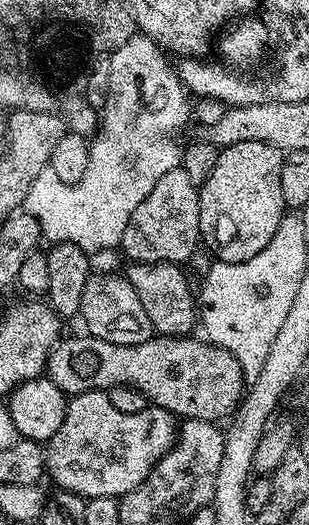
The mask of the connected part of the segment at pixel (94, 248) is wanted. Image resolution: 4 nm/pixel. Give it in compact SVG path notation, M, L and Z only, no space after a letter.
M137 32L133 38L126 40L126 44L122 44L122 48L113 51L108 58L110 70L110 86L109 95L106 96L106 104L102 111L102 134L104 130L104 146L108 150L89 149L88 163L86 164L86 173L83 174L82 180L78 180L74 184L64 184L62 180L58 180L58 176L52 170L40 170L38 177L34 179L34 184L30 184L30 192L26 192L26 200L23 204L23 209L30 216L38 220L41 226L41 232L45 239L50 240L49 243L65 242L66 244L76 244L78 248L82 248L90 256L96 256L99 250L116 250L120 245L122 236L126 232L126 224L130 220L130 216L138 208L138 204L142 204L142 200L146 200L146 196L150 196L150 188L154 188L154 184L158 184L158 180L162 180L162 176L166 176L166 172L177 169L180 164L181 151L176 150L176 142L172 137L187 124L188 118L190 122L190 95L180 83L180 75L177 71L168 64L164 59L165 53L157 43L153 42L146 34Z

